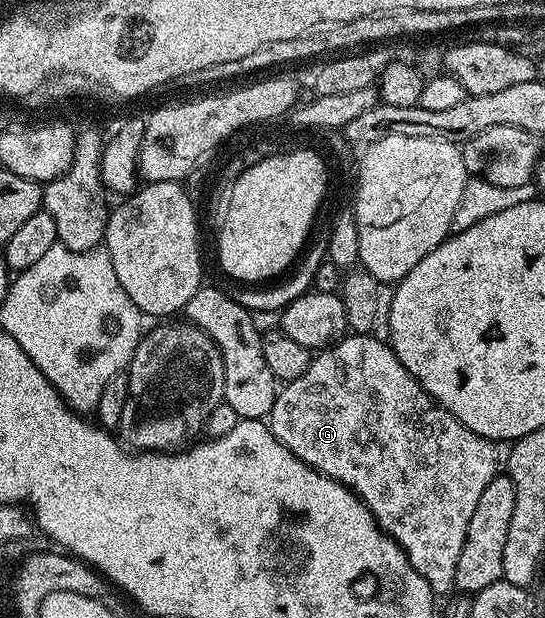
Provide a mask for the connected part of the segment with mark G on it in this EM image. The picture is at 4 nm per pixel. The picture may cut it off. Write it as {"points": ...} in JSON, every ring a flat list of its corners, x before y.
{"points":[[347,334,322,349,312,359,309,370,305,370,305,374,301,374,301,378,286,381,278,389,269,417,269,427,273,435,301,463,308,464,310,468,315,468,321,474,325,474,351,489,363,501,363,505,374,514,380,528,403,547,409,562,415,567,417,574,421,574,421,578,425,578,429,582,436,597,443,598,446,592,454,593,456,591,457,560,461,558,461,546,465,546,469,518,473,518,473,509,477,507,477,501,480,500,485,486,489,486,489,482,493,482,493,478,500,471,501,460,500,457,499,460,495,457,496,445,492,441,473,434,473,430,469,430,461,422,457,422,457,418,453,418,453,414,449,414,441,405,436,404,435,399,416,382,413,374,409,374,409,370,405,370,405,366,401,366,390,343,386,339,378,340,377,337,378,335,375,334]]}

